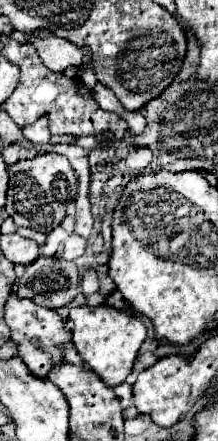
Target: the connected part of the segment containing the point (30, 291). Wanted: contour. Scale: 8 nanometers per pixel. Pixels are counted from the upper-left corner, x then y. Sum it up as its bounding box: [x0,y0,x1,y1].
[16,258,80,310]

